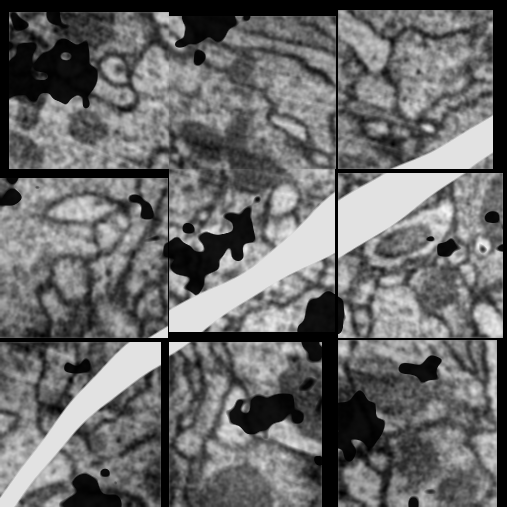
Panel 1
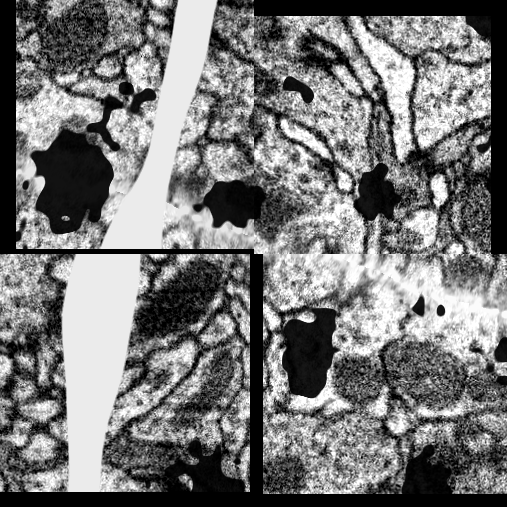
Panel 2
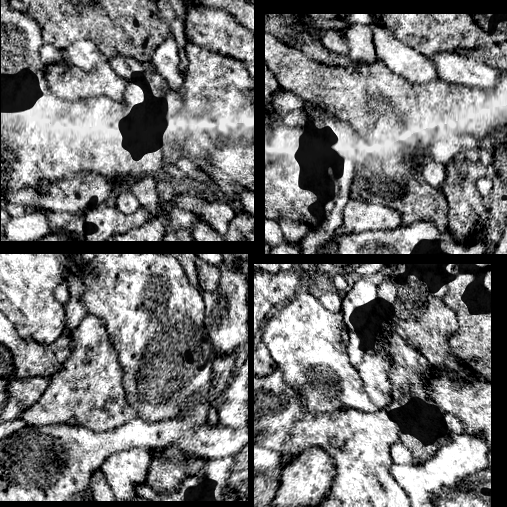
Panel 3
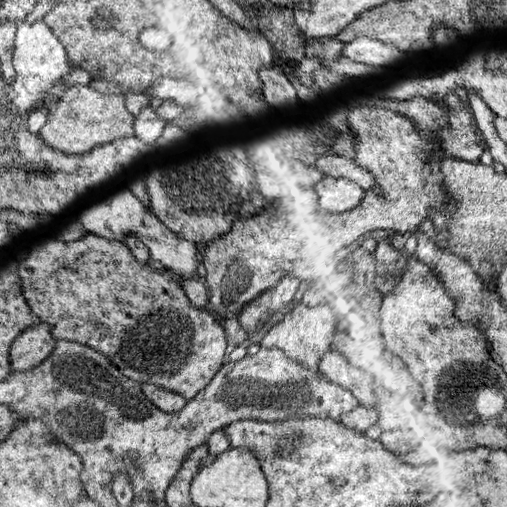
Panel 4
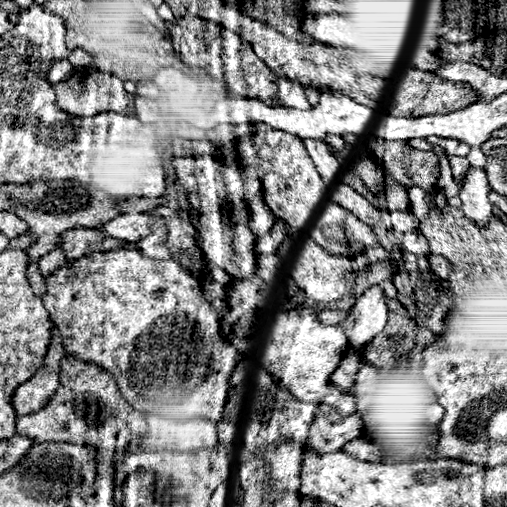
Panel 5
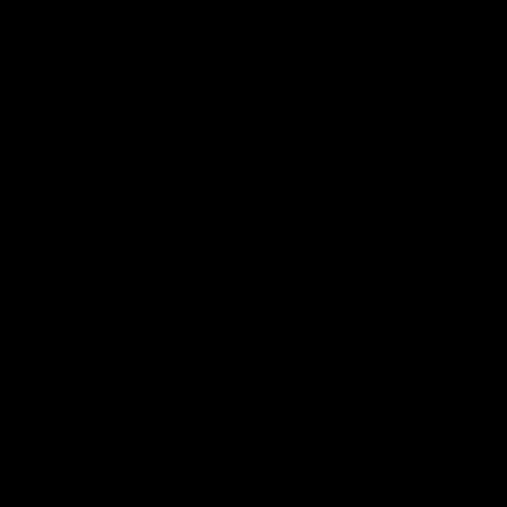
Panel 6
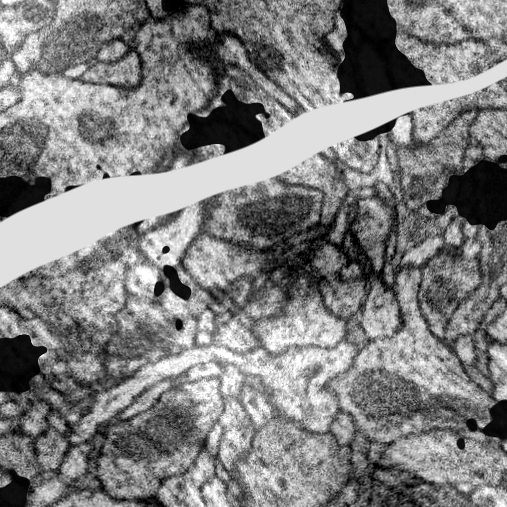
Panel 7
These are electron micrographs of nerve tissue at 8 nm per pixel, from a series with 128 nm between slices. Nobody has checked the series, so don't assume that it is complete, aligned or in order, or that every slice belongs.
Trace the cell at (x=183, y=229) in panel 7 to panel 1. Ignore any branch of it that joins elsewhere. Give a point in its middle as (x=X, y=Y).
(x=84, y=208)

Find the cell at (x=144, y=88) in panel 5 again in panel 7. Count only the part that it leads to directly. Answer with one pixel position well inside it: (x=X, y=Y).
(x=112, y=51)

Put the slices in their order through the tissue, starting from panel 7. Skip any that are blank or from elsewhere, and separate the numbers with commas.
7, 2, 1, 3, 5, 4

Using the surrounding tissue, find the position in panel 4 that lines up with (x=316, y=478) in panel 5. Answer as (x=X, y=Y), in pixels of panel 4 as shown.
(x=354, y=480)

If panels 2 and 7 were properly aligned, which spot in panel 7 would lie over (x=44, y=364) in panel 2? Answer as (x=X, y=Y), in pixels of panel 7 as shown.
(x=64, y=394)

